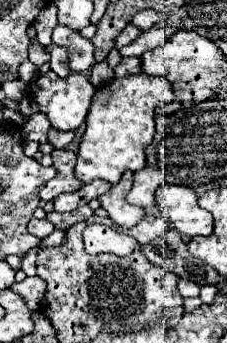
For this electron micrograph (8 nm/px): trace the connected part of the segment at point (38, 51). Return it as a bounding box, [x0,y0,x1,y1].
[27,25,49,67]

